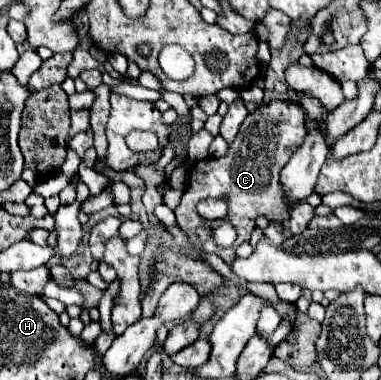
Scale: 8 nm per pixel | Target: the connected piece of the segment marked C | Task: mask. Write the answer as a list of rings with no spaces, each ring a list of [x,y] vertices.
[[[275,99],[271,103],[263,103],[255,109],[255,113],[249,113],[247,115],[247,121],[241,123],[241,129],[235,137],[235,141],[229,145],[229,153],[225,157],[207,157],[203,161],[197,161],[189,167],[189,183],[187,183],[187,189],[181,197],[181,203],[179,207],[175,209],[175,215],[177,215],[177,225],[187,233],[189,237],[189,243],[195,245],[195,227],[199,225],[207,225],[209,229],[217,227],[219,221],[209,221],[209,219],[203,219],[199,213],[197,213],[197,203],[201,199],[207,199],[207,197],[223,197],[227,199],[229,203],[229,213],[227,213],[227,221],[237,229],[237,241],[233,243],[233,247],[229,249],[219,249],[215,243],[205,243],[201,245],[201,251],[205,253],[215,253],[219,255],[221,259],[225,259],[227,265],[233,263],[235,259],[235,249],[243,243],[243,241],[249,241],[251,237],[251,231],[257,227],[257,217],[267,217],[267,221],[287,221],[289,219],[289,209],[287,209],[287,201],[285,201],[285,187],[281,185],[281,169],[289,163],[289,157],[293,157],[293,153],[299,149],[301,141],[305,141],[305,133],[307,133],[307,127],[305,127],[305,111],[299,103],[293,103],[293,101],[281,101],[281,99]]]

